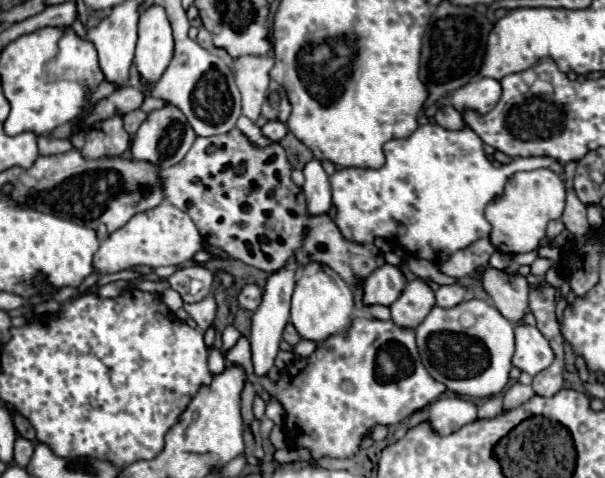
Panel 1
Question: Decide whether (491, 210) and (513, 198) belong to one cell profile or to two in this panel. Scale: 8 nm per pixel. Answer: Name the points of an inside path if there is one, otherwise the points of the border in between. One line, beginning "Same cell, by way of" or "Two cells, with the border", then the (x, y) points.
Same cell, by way of (503, 209)

